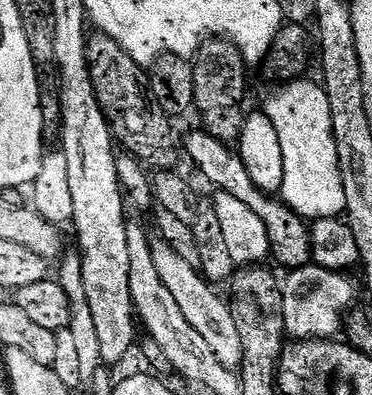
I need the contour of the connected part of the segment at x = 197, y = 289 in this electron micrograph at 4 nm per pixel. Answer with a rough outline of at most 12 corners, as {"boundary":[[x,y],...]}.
{"boundary":[[158,237],[152,265],[184,321],[231,369],[242,366],[230,304]]}

